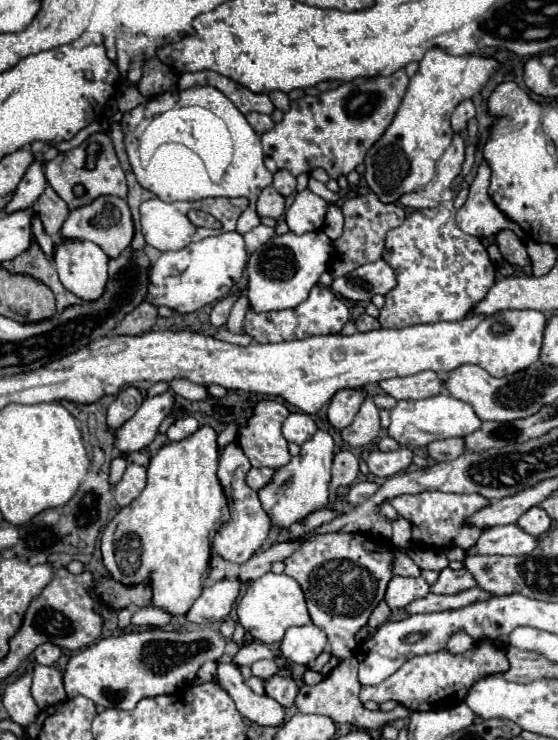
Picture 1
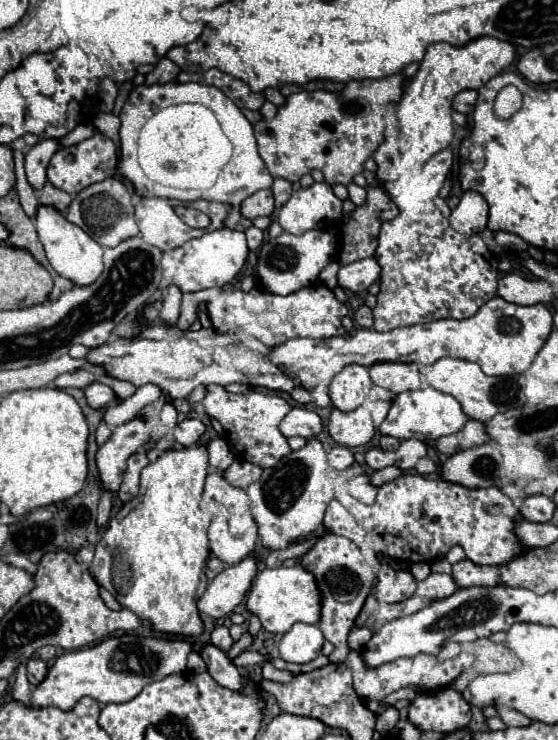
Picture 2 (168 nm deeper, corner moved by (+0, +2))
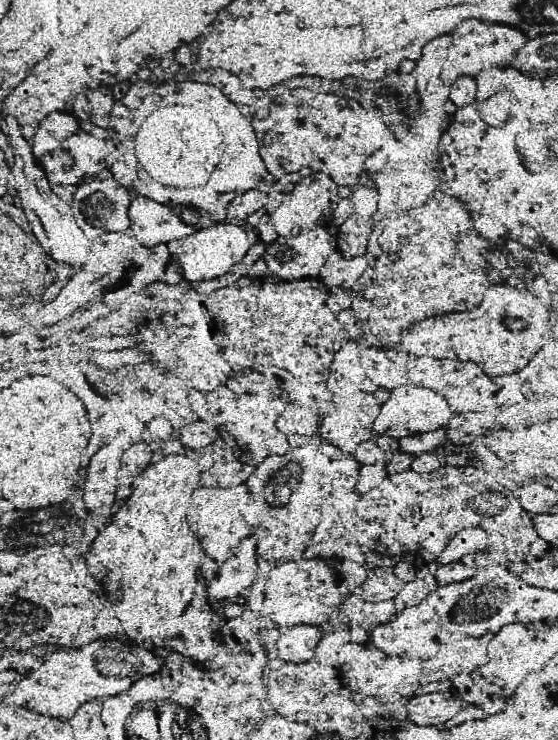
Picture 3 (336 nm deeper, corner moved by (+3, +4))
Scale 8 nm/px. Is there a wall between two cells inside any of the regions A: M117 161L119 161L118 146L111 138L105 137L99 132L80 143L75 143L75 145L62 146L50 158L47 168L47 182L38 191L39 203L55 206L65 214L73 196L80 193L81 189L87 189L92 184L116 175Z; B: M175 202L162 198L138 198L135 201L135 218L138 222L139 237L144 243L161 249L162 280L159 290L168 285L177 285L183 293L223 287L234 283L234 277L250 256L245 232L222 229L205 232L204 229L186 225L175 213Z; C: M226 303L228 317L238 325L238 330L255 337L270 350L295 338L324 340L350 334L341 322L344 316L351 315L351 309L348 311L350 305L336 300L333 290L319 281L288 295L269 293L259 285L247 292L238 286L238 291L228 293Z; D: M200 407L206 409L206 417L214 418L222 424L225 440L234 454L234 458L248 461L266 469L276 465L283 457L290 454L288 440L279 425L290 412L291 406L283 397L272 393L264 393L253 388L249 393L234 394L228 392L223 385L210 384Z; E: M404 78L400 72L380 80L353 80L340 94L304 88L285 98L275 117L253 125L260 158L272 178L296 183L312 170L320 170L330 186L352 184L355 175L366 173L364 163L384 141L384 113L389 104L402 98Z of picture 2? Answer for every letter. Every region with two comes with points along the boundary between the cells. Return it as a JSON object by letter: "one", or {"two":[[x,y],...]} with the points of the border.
{"A":{"two":[[47,182],[51,182],[57,188],[61,188],[72,196]]},"B":{"two":[[204,231],[200,236],[191,238],[163,252]]},"C":"one","D":"one","E":"one"}

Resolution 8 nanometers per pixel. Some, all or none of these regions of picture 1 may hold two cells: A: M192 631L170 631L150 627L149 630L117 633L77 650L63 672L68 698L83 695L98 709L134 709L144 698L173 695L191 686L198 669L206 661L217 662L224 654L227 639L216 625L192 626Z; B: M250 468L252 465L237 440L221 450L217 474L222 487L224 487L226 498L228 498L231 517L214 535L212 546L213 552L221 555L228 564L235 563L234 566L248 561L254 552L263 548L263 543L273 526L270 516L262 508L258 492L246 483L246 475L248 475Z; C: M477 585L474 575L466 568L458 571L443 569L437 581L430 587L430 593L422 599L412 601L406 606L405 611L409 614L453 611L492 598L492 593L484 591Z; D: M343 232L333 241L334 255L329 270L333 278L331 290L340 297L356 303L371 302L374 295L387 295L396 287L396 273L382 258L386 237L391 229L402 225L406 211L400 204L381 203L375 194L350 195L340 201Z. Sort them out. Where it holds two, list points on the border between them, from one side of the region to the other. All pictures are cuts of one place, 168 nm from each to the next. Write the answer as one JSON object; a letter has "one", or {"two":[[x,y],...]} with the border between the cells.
{"A":"one","B":"one","C":{"two":[[476,586],[453,594],[430,592]]},"D":{"two":[[381,258],[366,262],[333,279]]}}

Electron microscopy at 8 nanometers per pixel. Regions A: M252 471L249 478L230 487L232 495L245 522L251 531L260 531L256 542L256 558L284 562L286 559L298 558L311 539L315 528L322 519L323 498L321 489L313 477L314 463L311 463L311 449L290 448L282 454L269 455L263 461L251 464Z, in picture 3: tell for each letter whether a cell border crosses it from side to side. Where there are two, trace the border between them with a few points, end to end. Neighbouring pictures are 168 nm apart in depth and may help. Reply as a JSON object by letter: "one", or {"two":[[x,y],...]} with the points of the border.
{"A":"one"}

